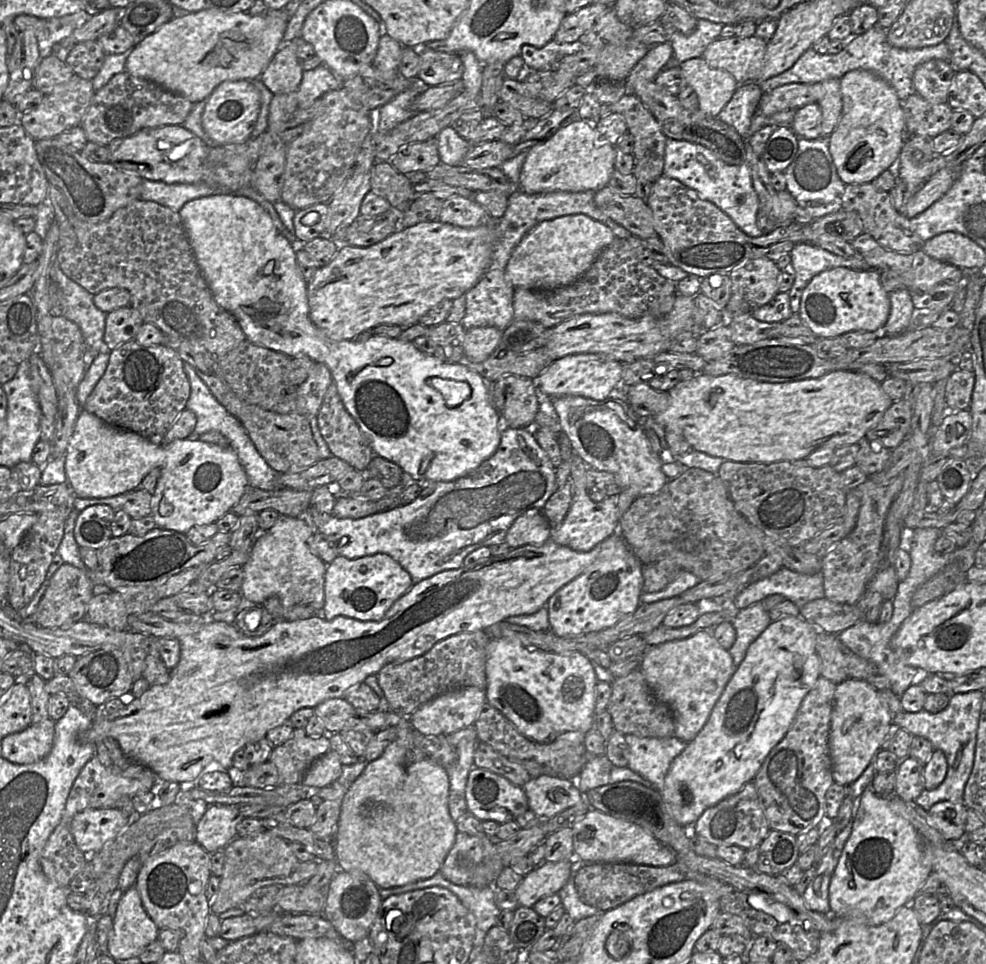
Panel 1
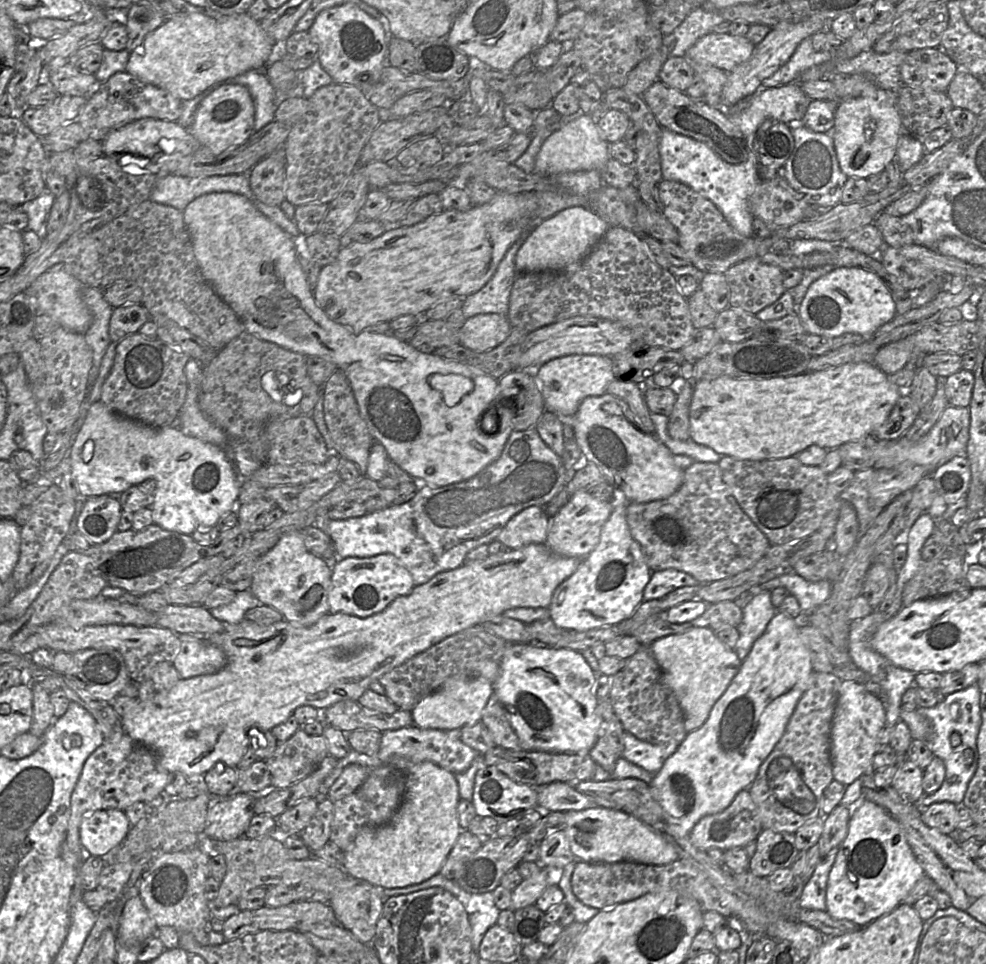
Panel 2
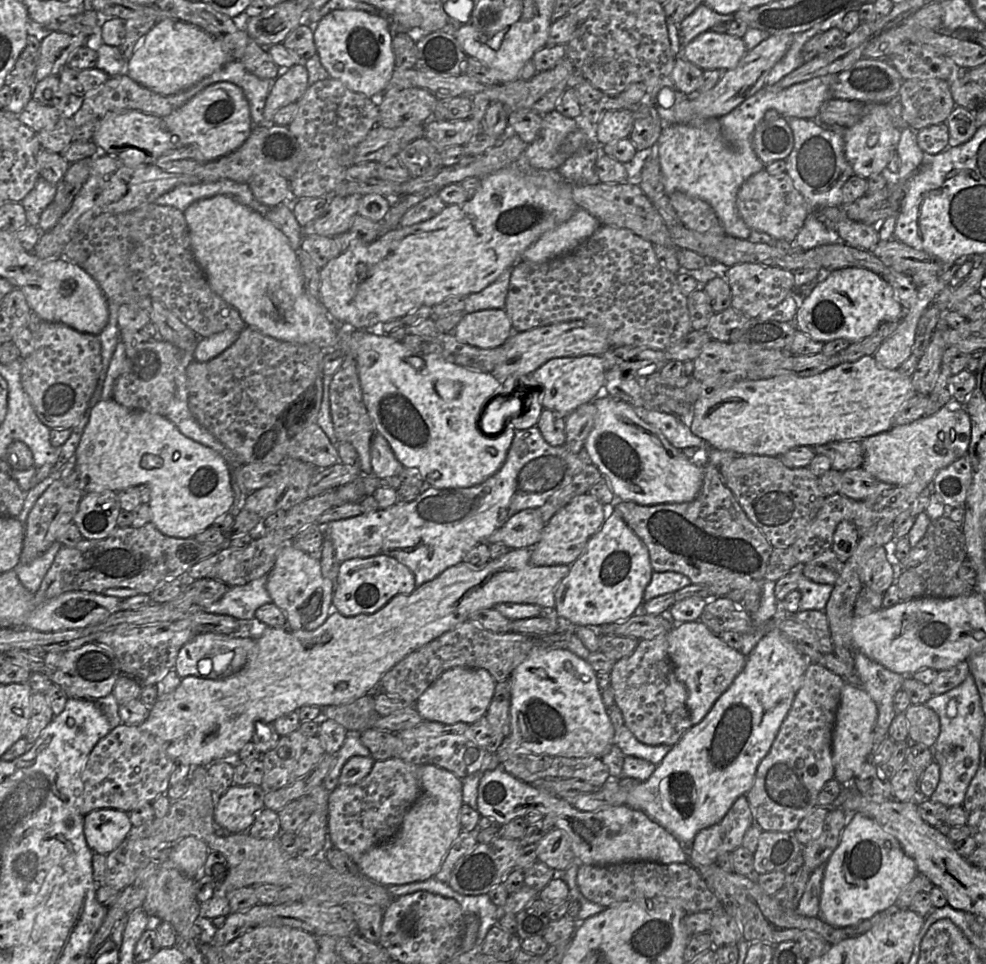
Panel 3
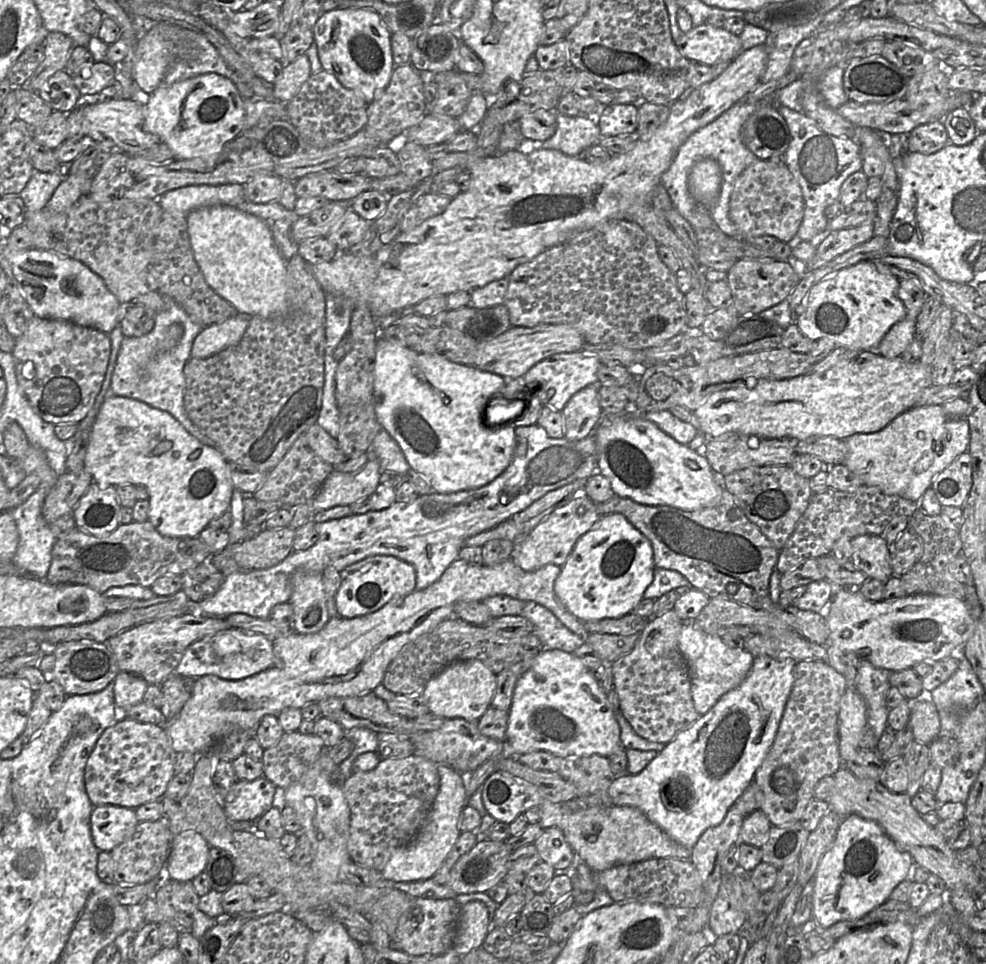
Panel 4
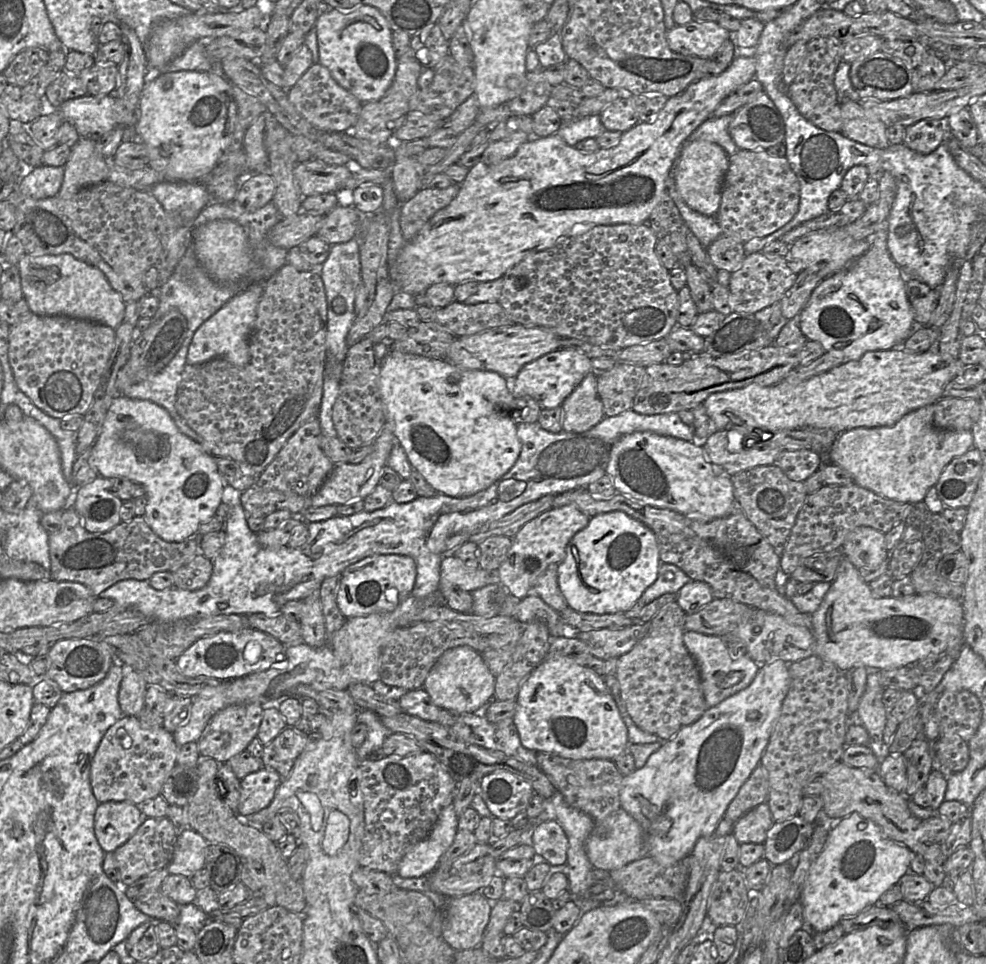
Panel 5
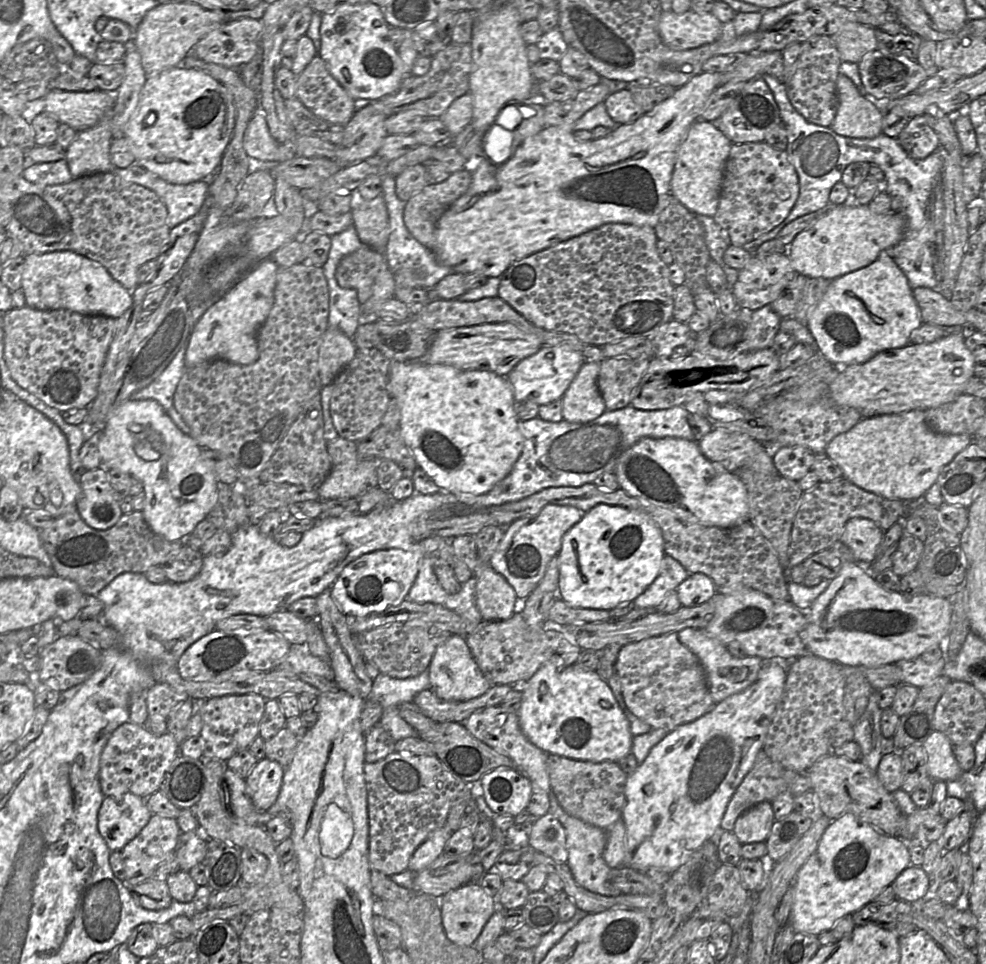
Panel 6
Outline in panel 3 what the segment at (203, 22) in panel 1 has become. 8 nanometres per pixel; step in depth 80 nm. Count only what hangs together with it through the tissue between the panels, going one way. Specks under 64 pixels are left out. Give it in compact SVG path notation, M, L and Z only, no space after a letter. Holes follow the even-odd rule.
M164 18L142 37L126 63L125 73L141 86L169 96L190 88L232 60L222 42L202 28L179 19Z

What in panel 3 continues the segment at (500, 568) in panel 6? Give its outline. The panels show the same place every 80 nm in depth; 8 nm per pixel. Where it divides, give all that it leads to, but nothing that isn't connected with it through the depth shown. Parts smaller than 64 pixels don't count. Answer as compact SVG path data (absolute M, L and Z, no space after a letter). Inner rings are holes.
M585 493L573 498L545 523L541 538L531 548L530 563L534 566L571 565L584 552L587 542L601 528L608 509Z

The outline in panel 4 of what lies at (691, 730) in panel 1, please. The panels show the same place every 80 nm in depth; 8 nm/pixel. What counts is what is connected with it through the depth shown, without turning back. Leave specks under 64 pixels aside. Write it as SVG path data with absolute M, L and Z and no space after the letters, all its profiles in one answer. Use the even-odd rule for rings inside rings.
M684 622L678 635L678 647L686 660L690 682L691 696L695 710L702 716L706 714L720 699L732 689L737 688L749 674L754 657L746 650L732 650L716 635L710 635L697 628L693 622Z

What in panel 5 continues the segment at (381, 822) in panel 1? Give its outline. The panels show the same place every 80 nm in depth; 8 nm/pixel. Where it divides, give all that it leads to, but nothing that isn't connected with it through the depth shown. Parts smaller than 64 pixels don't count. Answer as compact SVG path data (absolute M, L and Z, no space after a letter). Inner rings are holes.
M453 803L446 805L429 835L405 853L399 863L397 875L411 878L431 874L454 841L458 819Z

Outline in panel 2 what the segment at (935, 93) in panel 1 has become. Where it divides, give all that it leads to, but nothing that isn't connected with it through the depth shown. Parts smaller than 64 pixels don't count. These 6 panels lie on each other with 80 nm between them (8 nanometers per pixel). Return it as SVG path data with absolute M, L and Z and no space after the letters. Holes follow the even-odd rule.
M940 47L921 48L907 52L900 75L904 85L924 91L946 92L959 70Z

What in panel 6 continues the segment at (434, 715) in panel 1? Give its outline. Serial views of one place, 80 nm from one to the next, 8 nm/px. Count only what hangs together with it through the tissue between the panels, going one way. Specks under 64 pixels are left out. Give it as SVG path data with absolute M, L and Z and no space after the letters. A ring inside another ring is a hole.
M452 634L437 647L428 671L430 689L446 701L462 702L477 698L492 686L475 662L465 638L458 634Z

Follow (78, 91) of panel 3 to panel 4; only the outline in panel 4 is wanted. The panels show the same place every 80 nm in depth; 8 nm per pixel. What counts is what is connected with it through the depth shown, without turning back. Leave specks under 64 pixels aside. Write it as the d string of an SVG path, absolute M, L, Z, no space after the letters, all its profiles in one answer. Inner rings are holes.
M96 62L77 74L71 74L71 77L81 96L99 94L115 84L116 66L109 62Z

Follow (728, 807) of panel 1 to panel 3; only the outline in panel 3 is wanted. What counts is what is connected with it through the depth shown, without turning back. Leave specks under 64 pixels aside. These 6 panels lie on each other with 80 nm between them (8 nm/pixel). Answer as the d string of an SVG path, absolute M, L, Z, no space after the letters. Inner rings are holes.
M740 796L717 824L697 833L689 848L689 861L715 864L718 856L742 846L745 832L754 824L747 796Z

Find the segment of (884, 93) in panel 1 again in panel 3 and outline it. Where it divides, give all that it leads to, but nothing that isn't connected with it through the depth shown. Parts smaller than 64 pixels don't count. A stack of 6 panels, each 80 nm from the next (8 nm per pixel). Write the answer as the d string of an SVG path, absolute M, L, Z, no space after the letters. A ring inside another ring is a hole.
M886 104L872 105L867 115L847 128L843 134L845 157L851 165L854 175L868 179L870 176L883 173L896 151L901 131L893 124Z

